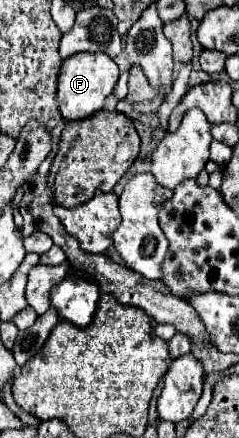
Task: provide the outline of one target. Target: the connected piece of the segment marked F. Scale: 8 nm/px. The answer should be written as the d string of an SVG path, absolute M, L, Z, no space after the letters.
M77 52L63 60L57 78L59 112L67 120L85 120L105 106L105 98L113 92L119 78L117 64L103 52Z

